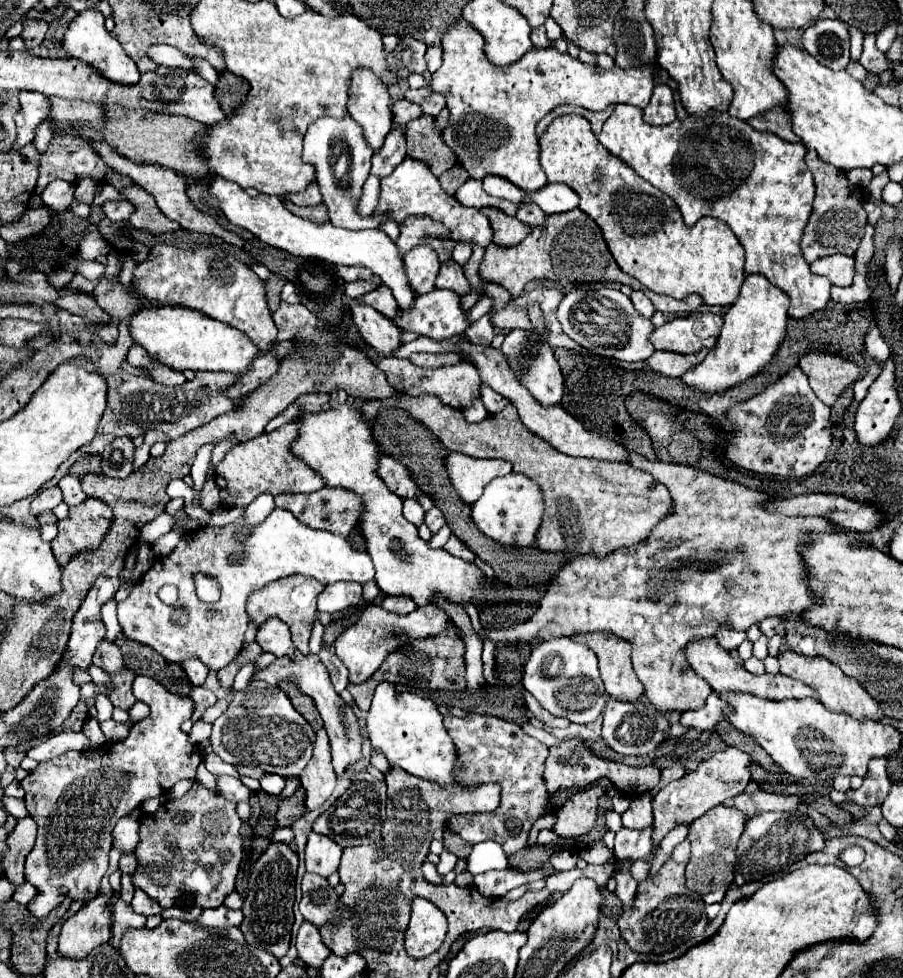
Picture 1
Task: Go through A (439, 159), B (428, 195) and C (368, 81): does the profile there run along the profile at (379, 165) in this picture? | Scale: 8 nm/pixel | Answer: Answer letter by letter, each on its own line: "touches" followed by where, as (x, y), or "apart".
A: touches (405, 143)
B: touches (393, 170)
C: touches (384, 139)

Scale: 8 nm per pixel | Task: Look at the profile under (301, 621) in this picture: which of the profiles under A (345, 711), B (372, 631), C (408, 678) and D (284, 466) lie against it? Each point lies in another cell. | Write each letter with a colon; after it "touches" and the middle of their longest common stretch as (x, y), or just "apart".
A: touches (302, 653)
B: apart
C: apart
D: apart

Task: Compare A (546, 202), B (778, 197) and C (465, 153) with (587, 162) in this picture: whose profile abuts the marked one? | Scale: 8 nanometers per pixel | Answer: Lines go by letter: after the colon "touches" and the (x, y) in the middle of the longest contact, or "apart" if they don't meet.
A: touches (570, 188)
B: touches (675, 202)
C: touches (539, 162)

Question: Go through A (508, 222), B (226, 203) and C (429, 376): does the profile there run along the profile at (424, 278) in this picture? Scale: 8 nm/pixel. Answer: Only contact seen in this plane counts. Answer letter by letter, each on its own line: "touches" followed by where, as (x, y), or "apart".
A: apart
B: touches (406, 277)
C: apart

